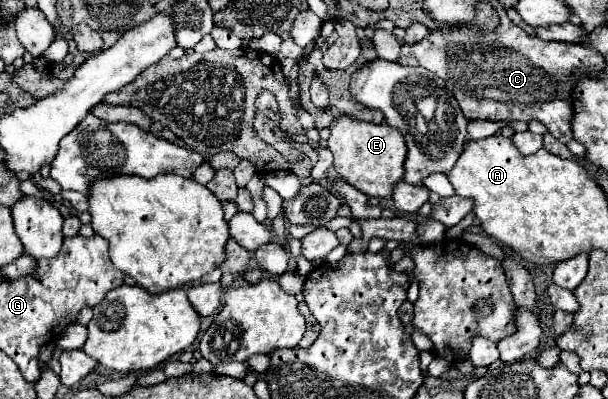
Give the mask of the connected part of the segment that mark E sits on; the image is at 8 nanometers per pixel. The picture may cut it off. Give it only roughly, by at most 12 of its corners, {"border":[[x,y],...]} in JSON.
{"border":[[330,123],[334,169],[368,197],[390,197],[406,145],[386,123]]}

